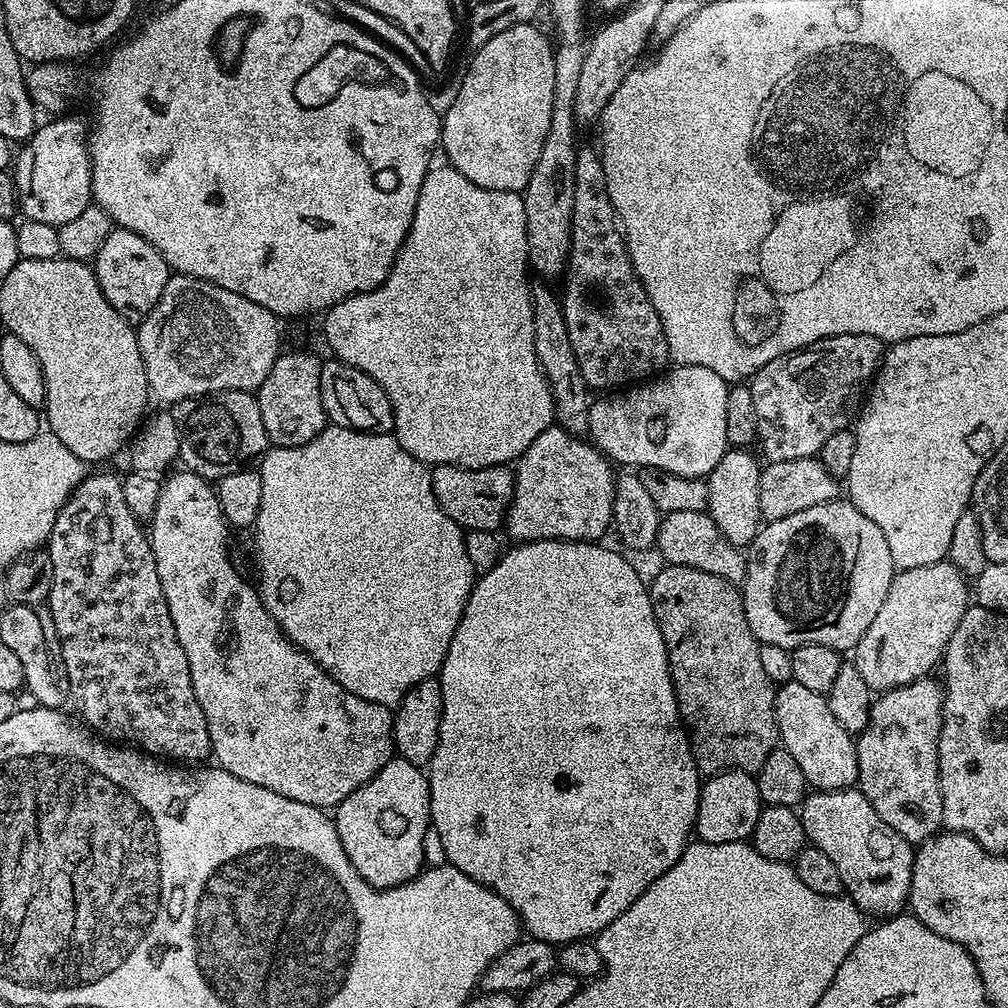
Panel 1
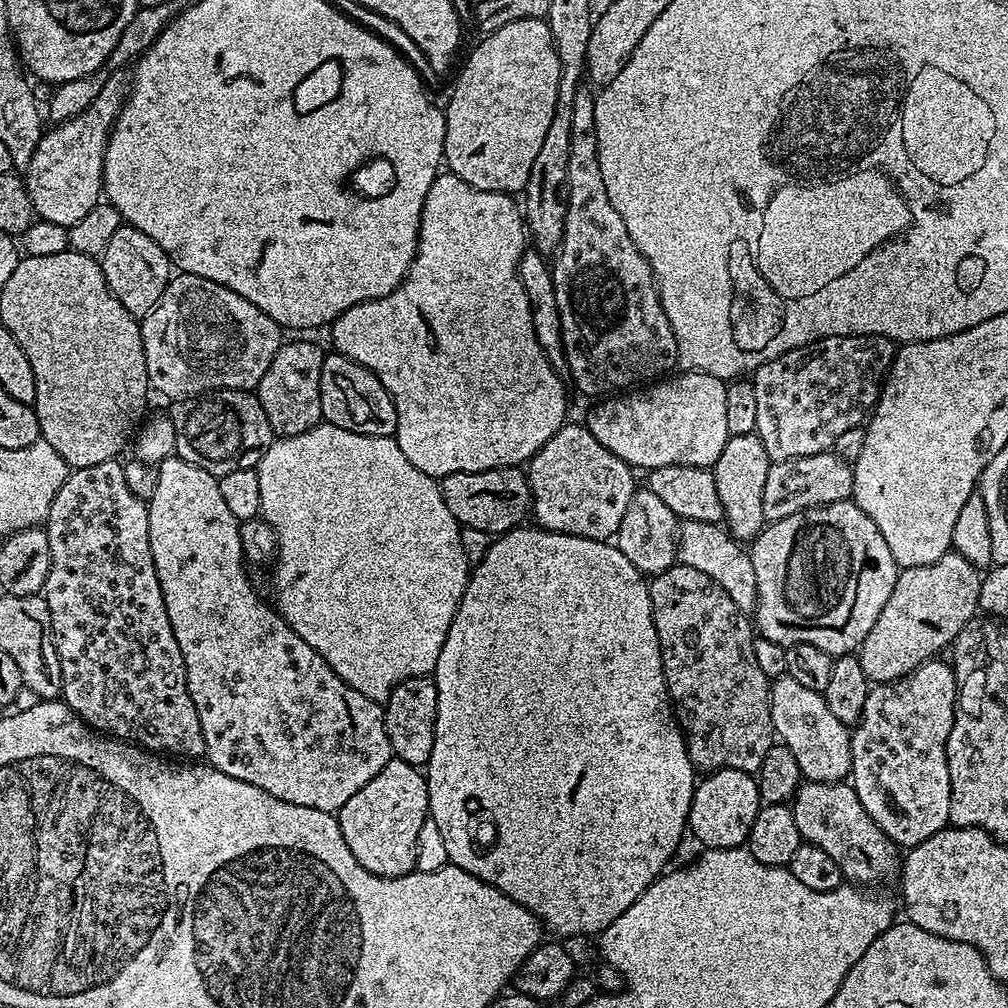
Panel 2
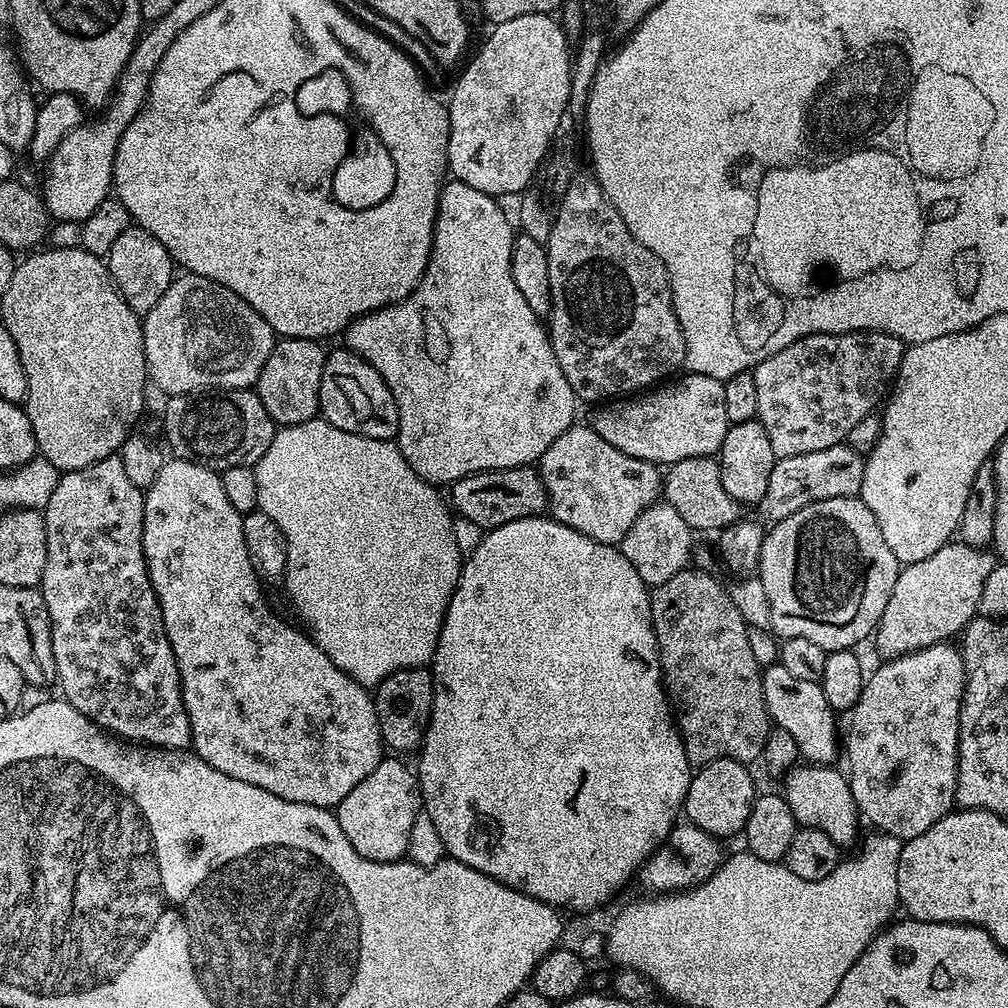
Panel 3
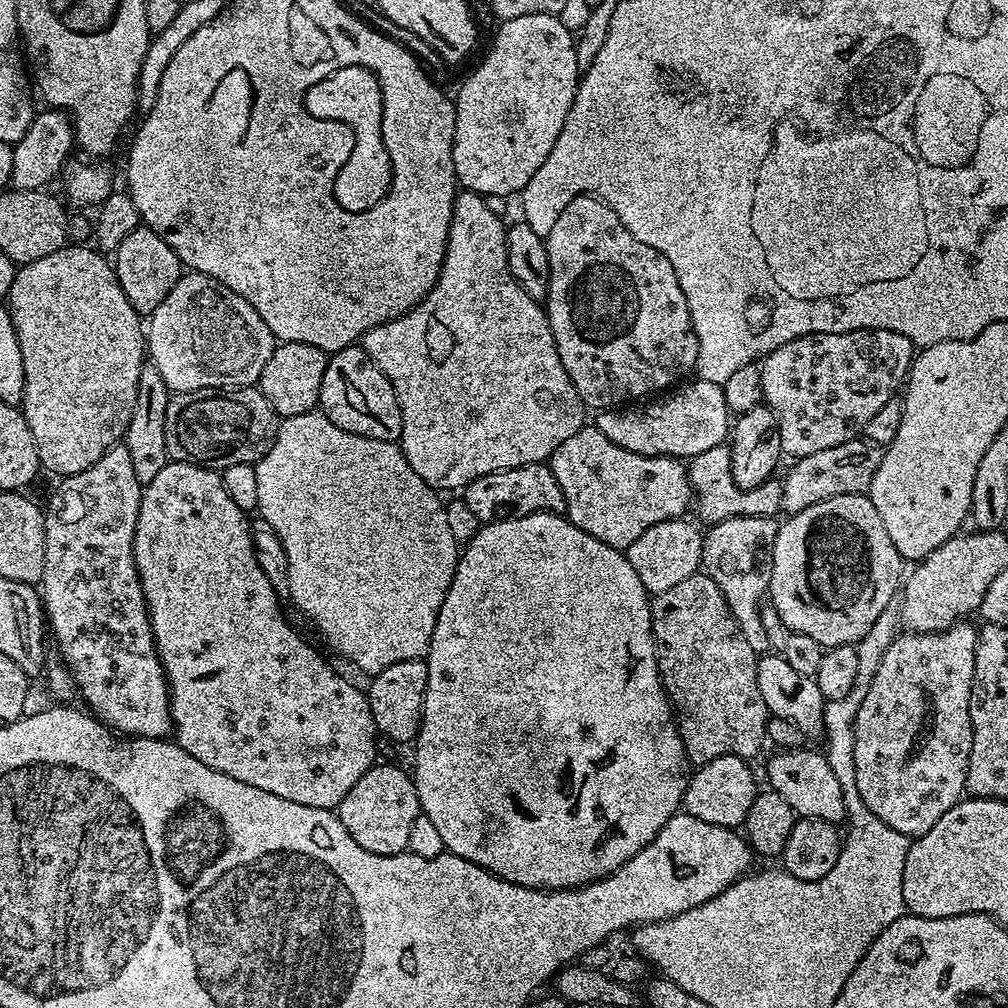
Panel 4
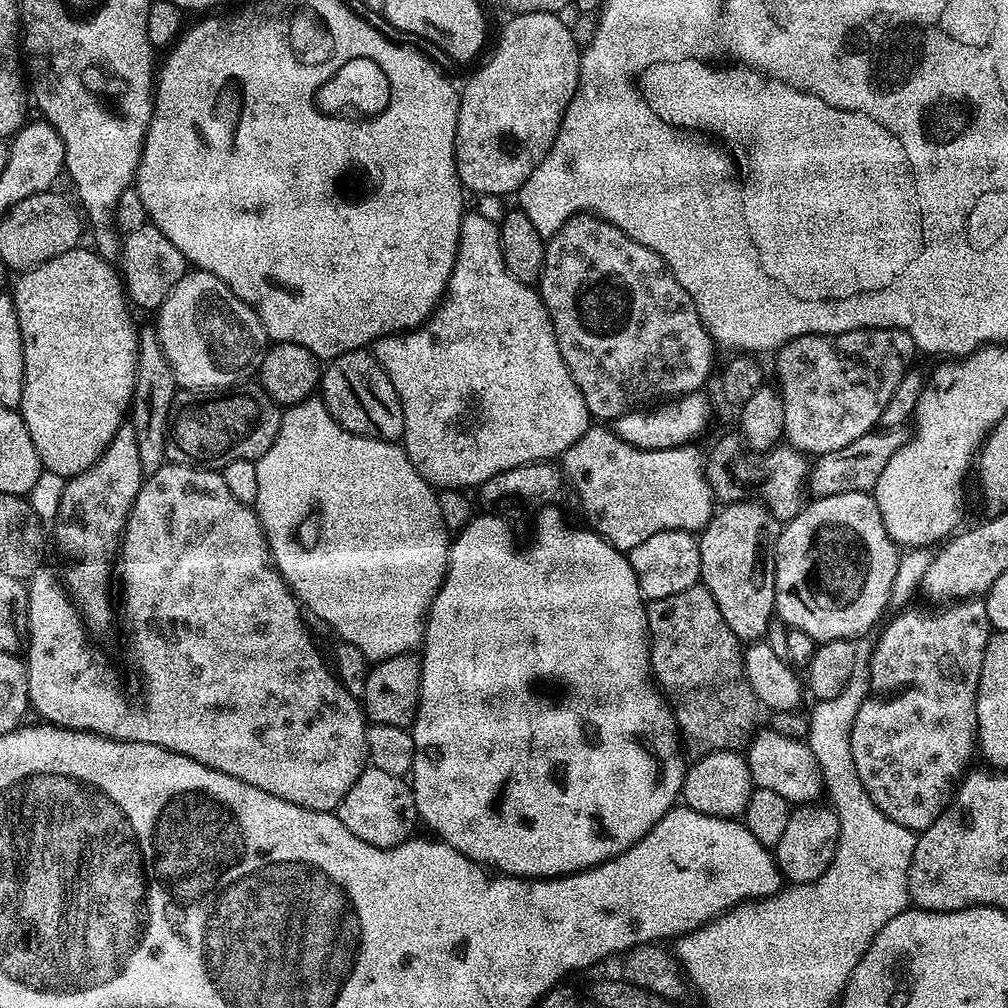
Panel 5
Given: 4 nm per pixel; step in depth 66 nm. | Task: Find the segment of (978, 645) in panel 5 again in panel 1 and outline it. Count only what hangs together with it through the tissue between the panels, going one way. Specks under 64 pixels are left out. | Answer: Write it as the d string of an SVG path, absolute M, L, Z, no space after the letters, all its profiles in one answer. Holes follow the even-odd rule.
M932 678L915 680L873 699L868 729L856 740L860 792L878 810L878 818L913 846L937 835L944 823L938 778L938 738L943 721L943 687Z

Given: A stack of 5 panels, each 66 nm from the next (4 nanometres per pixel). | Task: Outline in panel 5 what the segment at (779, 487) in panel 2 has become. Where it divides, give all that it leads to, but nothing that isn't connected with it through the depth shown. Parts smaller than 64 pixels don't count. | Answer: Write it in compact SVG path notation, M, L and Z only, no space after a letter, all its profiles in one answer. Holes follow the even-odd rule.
M873 430L850 442L850 446L842 446L842 450L830 450L830 454L815 457L808 470L807 491L816 498L851 492L871 493L882 470L886 470L886 462L894 458L897 450L904 445L905 439L905 433L900 430Z

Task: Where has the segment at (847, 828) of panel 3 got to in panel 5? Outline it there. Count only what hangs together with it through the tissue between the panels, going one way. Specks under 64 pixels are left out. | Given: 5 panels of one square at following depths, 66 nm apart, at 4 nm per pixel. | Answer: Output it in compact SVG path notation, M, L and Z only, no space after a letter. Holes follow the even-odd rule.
M764 726L757 731L752 743L748 745L746 759L753 785L756 788L774 790L774 794L782 794L782 798L786 798L789 805L811 804L825 795L820 763L803 740L787 740L770 726Z

